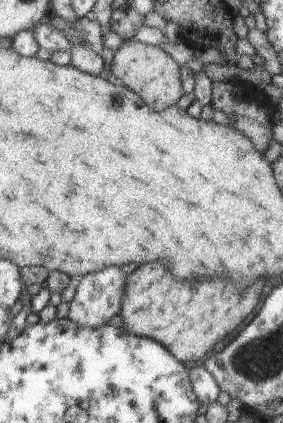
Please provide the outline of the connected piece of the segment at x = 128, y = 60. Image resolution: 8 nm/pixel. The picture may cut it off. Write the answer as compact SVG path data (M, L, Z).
M127 39L114 52L111 72L129 90L138 94L146 105L155 112L177 105L185 93L181 87L180 66L161 48Z

